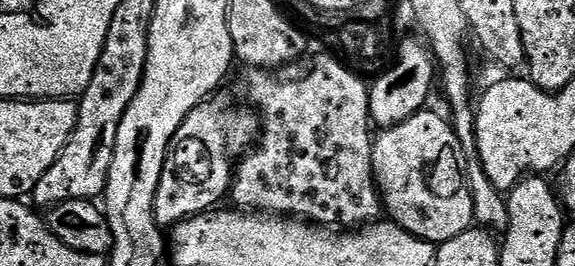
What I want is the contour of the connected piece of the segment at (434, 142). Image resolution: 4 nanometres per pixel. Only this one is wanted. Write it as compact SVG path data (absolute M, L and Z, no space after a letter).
M431 109L381 130L372 145L372 173L376 177L387 218L419 239L439 245L473 226L474 207L464 173L464 154L451 122Z

